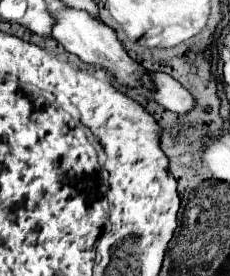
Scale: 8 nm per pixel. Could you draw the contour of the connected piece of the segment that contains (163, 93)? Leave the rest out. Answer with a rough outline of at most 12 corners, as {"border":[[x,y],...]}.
{"border":[[155,72],[157,90],[137,92],[163,108],[187,114],[195,98],[175,78]]}

